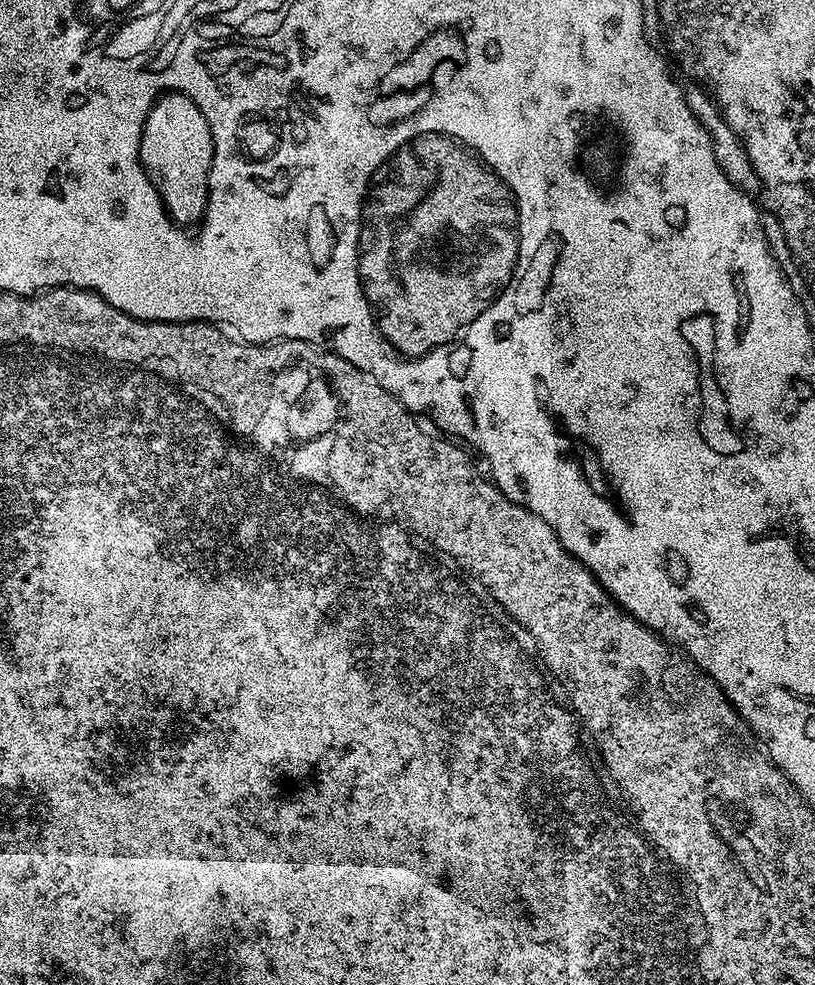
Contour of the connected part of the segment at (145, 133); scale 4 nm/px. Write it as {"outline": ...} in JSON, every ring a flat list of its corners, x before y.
{"outline":[[165,92,156,97,140,135,140,165,160,195,168,219,177,226,199,225,208,209,208,175,216,159,210,122,184,92]]}

